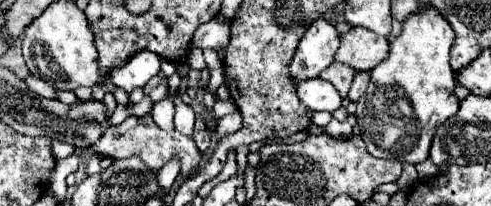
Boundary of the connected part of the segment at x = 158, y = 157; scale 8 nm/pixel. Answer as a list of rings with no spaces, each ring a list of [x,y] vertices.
[[[152,114],[142,116],[140,124],[134,130],[128,130],[124,134],[118,134],[118,126],[110,126],[110,130],[106,130],[104,138],[100,138],[94,146],[90,146],[90,150],[94,154],[108,156],[112,160],[124,160],[124,158],[130,158],[130,156],[140,156],[140,160],[154,172],[158,172],[172,158],[178,158],[180,160],[180,176],[184,180],[190,178],[198,170],[200,160],[202,160],[202,152],[198,150],[198,146],[194,144],[194,140],[190,136],[184,136],[180,132],[166,132],[166,130],[162,130],[154,122]]]

